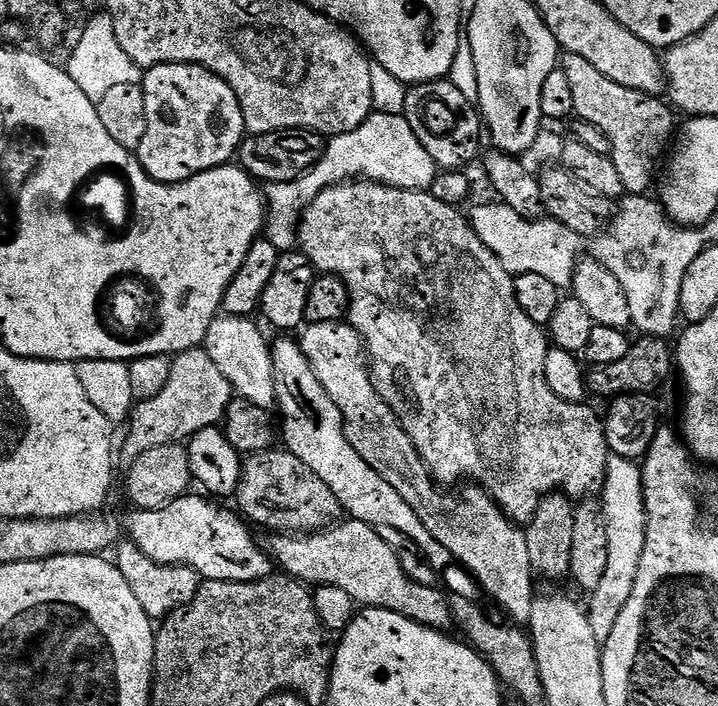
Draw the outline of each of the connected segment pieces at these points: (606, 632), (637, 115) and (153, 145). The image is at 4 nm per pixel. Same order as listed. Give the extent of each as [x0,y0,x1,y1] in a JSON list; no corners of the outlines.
[[586,455,648,642],[562,54,677,195],[134,64,246,184]]

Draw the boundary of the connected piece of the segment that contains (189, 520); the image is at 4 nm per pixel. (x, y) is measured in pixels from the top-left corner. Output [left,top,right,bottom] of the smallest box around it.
[127,495,273,582]

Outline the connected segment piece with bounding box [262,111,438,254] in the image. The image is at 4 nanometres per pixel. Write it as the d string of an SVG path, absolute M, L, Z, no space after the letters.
M373 111L358 130L331 137L325 143L323 157L311 170L290 182L270 183L263 187L266 205L264 238L282 254L295 251L299 245L300 218L305 209L320 193L336 184L367 179L395 188L429 191L437 175L436 163L427 153L426 146L418 142L418 134L410 130L408 119L403 115Z

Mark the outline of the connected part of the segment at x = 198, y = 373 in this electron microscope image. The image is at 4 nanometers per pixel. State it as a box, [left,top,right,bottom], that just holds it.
[118,347,234,465]

